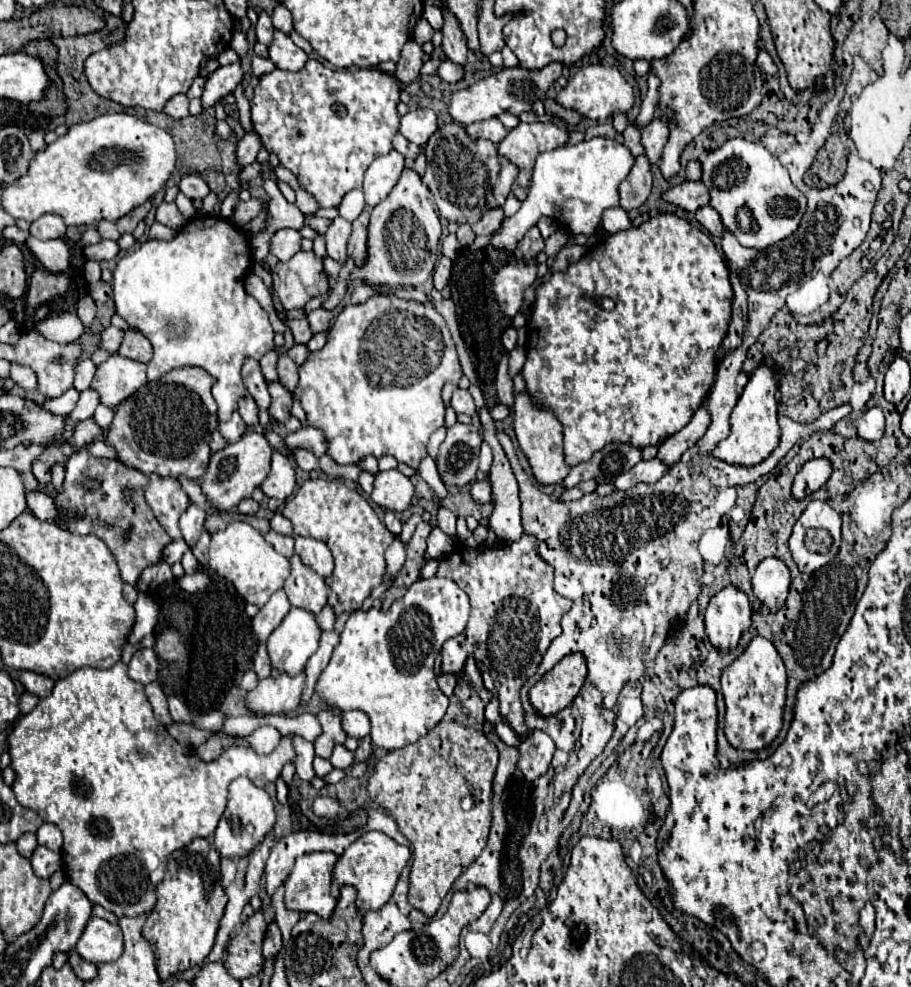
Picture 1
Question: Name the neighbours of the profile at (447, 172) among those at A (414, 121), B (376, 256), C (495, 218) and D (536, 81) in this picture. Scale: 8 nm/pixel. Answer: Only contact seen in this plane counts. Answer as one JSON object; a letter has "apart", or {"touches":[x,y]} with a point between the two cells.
{"A":{"touches":[429,138]},"B":{"touches":[430,195]},"C":{"touches":[485,213]},"D":{"touches":[459,122]}}

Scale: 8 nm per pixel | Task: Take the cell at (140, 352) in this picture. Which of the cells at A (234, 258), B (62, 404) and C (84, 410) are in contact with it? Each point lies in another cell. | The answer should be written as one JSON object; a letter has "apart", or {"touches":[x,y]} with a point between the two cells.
{"A":{"touches":[147,340]},"B":"apart","C":"apart"}

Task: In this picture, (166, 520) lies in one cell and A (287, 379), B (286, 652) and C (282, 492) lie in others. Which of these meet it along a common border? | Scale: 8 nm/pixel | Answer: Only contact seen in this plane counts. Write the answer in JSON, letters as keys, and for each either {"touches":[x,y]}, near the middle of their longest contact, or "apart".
{"A":"apart","B":"apart","C":"apart"}

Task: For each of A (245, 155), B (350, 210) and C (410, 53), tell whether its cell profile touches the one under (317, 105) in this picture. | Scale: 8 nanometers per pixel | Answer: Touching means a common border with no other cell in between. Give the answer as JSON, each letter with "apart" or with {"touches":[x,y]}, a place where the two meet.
{"A":{"touches":[258,137]},"B":{"touches":[345,194]},"C":{"touches":[397,80]}}

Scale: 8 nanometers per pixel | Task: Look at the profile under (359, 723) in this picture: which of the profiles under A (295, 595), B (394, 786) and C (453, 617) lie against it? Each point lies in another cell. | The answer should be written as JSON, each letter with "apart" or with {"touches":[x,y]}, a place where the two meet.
{"A":"apart","B":"apart","C":{"touches":[365,714]}}

